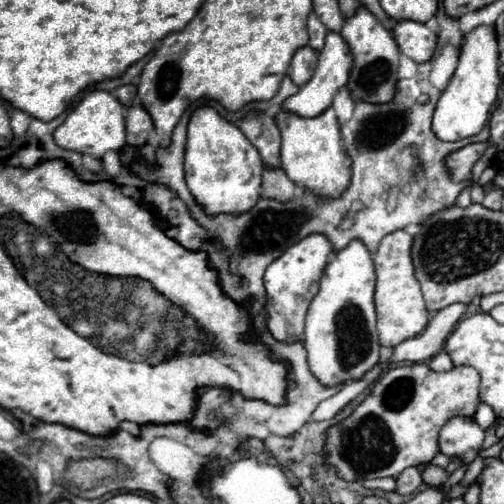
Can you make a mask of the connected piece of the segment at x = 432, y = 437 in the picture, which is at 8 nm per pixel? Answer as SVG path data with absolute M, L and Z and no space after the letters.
M426 363L414 365L398 365L390 367L380 373L372 391L364 397L360 405L340 423L330 425L326 429L324 439L324 461L332 465L340 479L356 481L356 479L378 479L378 477L392 477L396 479L406 467L412 465L426 465L440 453L438 447L438 433L452 417L468 417L474 419L474 413L480 405L478 397L480 375L472 367L452 367L450 371L432 371Z

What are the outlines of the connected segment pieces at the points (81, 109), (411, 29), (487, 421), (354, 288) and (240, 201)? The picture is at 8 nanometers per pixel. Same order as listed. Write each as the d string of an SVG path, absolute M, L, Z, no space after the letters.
M90 91L80 99L66 121L54 131L54 139L62 149L92 155L96 159L102 159L106 151L120 151L126 145L124 105L108 91Z
M402 21L394 25L392 31L400 51L414 59L416 63L426 63L432 59L436 47L438 47L438 37L434 31L430 31L424 23L416 21Z
M478 409L476 413L476 423L486 431L488 427L492 427L496 423L496 415L492 409Z
M352 241L338 251L320 279L320 291L306 315L304 347L310 373L324 387L342 385L348 379L362 379L380 361L380 343L374 311L376 273L372 257L362 241Z
M200 107L190 117L184 171L190 193L210 217L220 213L248 213L248 209L252 209L260 199L264 163L256 147L236 125L222 119L212 107Z

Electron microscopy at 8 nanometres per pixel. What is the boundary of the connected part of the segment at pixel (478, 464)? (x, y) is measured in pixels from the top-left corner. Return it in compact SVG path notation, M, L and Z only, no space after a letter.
M476 457L476 459L468 465L468 471L466 471L464 479L462 479L462 485L470 485L470 483L480 475L482 467L484 467L484 459L482 459L482 457Z

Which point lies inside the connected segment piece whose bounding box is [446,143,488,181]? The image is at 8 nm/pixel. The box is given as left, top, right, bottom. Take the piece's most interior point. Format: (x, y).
(460, 163)

